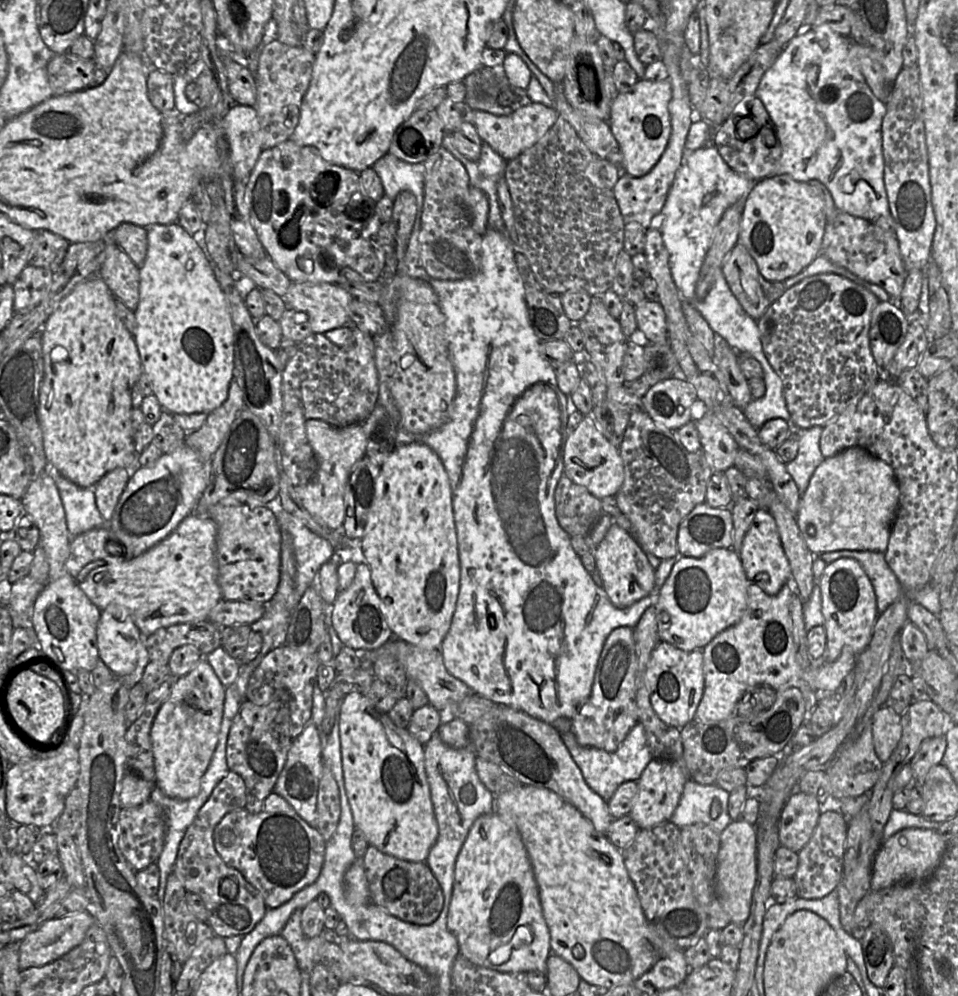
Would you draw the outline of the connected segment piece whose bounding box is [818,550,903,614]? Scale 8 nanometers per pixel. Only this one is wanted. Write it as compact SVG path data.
M839 550L825 552L818 557L826 564L840 557L853 558L858 561L873 586L879 614L884 612L903 593L897 577L888 566L882 552Z

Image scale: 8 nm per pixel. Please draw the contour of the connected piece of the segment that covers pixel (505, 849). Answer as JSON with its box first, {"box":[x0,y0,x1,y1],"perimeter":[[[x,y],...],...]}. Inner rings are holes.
{"box":[447,812,550,975],"perimeter":[[[495,812],[474,821],[457,856],[447,927],[457,939],[459,953],[477,966],[505,973],[535,971],[545,975],[547,971],[550,933],[532,863],[518,830]]]}

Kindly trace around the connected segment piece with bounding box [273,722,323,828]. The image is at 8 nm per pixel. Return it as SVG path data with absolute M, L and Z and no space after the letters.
M309 722L302 733L293 741L273 792L284 798L304 821L315 828L317 826L318 786L322 770L321 740L317 727Z

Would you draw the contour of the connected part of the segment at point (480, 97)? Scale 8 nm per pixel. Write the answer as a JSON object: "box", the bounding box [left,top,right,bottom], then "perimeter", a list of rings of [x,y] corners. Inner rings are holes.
{"box":[462,66,513,116],"perimeter":[[[482,66],[467,75],[462,83],[466,87],[464,102],[473,110],[484,111],[496,116],[508,116],[513,113],[510,106],[498,102],[500,91],[511,90],[512,86],[500,67]]]}

